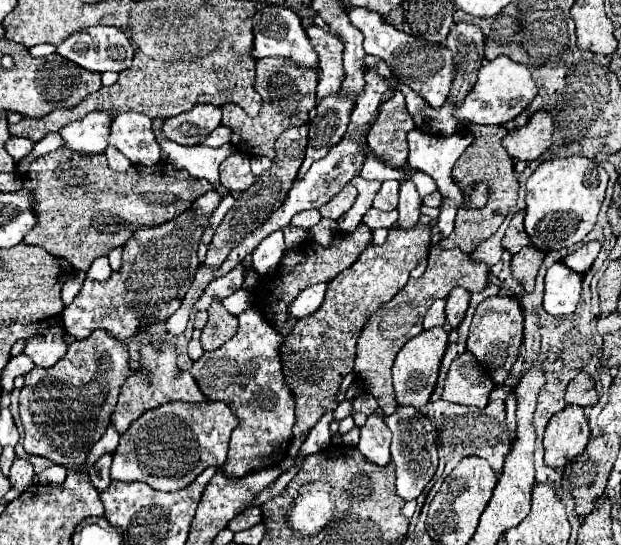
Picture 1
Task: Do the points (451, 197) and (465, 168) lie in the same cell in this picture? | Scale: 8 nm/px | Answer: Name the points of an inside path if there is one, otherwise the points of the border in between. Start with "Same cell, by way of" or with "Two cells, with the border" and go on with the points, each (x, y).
Two cells, with the border (453, 169), (452, 174), (455, 178), (456, 184), (458, 184), (458, 186), (460, 186), (460, 188), (464, 190), (464, 194), (467, 196)

